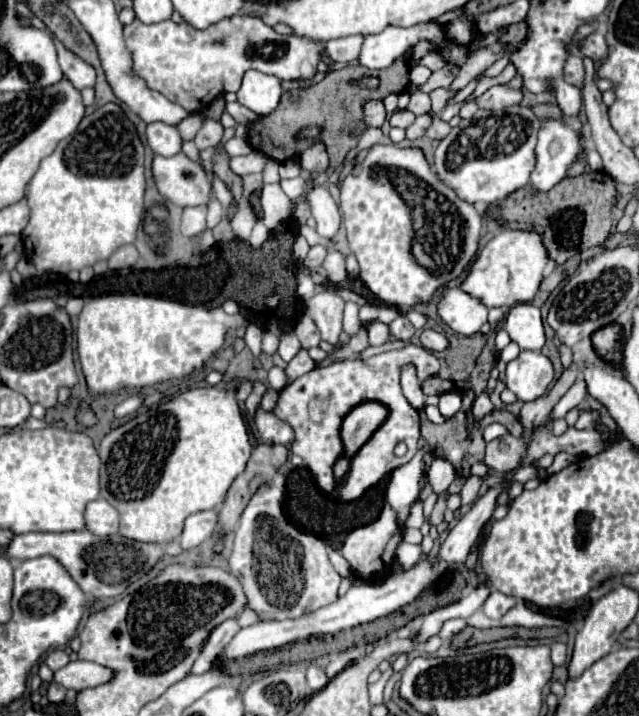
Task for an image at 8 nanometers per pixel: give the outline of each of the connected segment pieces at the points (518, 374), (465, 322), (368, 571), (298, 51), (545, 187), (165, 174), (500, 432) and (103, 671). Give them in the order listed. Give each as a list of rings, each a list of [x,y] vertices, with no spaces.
[[[522,350],[516,360],[506,366],[506,386],[522,402],[544,396],[554,382],[554,366],[542,352]]]
[[[452,288],[444,294],[438,304],[438,314],[454,332],[464,336],[476,334],[488,320],[488,308],[484,302],[460,288]]]
[[[384,508],[374,522],[352,530],[346,536],[340,552],[358,576],[368,578],[386,570],[384,552],[386,546],[396,538],[400,542],[402,532],[398,528],[398,522],[394,520],[394,512],[390,512],[390,508]]]
[[[230,16],[212,24],[206,30],[196,30],[188,22],[176,24],[172,20],[164,20],[158,24],[142,24],[136,18],[132,24],[124,26],[124,38],[126,38],[126,48],[132,54],[132,74],[142,78],[150,90],[164,94],[168,100],[180,104],[192,114],[202,112],[220,94],[238,92],[242,76],[248,70],[272,74],[280,80],[300,80],[300,78],[310,80],[314,78],[320,54],[324,52],[324,46],[314,40],[278,34],[274,28],[264,24],[258,16]]]
[[[544,120],[542,132],[538,132],[538,146],[536,146],[536,168],[530,174],[530,186],[534,192],[548,192],[554,184],[558,184],[566,176],[566,168],[578,158],[580,152],[586,152],[586,142],[578,138],[578,134],[556,120]]]
[[[184,152],[172,158],[154,156],[154,180],[160,194],[178,206],[204,206],[210,200],[212,184],[196,162],[188,160]]]
[[[493,423],[486,427],[483,436],[486,442],[490,442],[491,440],[498,438],[498,436],[506,436],[506,434],[510,434],[510,432],[506,430],[505,426],[499,423]]]
[[[76,660],[76,662],[70,662],[66,668],[60,668],[58,672],[54,672],[54,682],[62,684],[64,688],[72,688],[72,690],[80,692],[84,688],[94,688],[94,686],[106,684],[114,676],[116,676],[116,672],[112,668],[106,668],[96,662]]]

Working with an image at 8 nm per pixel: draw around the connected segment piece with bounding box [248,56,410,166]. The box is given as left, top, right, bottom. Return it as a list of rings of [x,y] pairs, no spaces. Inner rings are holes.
[[[404,56],[398,58],[392,66],[384,68],[384,70],[368,70],[368,68],[356,64],[356,66],[346,66],[342,70],[328,72],[320,84],[286,92],[280,100],[280,106],[270,116],[256,118],[252,124],[248,124],[248,140],[250,140],[252,148],[264,152],[268,158],[284,162],[284,160],[292,158],[292,146],[298,144],[296,134],[304,128],[316,126],[316,128],[322,128],[322,136],[324,136],[322,140],[328,146],[330,164],[336,166],[344,160],[348,150],[352,150],[358,144],[360,126],[364,122],[364,112],[362,112],[364,104],[370,100],[384,100],[388,94],[402,94],[404,90],[408,90],[408,84],[410,84],[410,68],[408,68],[408,62]],[[364,74],[378,76],[382,82],[380,88],[372,92],[372,90],[350,86],[350,78],[360,78]]]

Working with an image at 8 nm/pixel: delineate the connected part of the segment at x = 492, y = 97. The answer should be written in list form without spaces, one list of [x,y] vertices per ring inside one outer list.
[[[506,84],[500,86],[492,86],[490,90],[486,90],[476,102],[480,108],[506,108],[506,106],[514,106],[522,100],[522,92],[508,88]]]

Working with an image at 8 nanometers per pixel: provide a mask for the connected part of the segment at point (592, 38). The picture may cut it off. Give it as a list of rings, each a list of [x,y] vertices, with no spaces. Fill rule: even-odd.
[[[592,32],[592,34],[586,38],[586,42],[584,42],[584,46],[580,48],[580,52],[582,52],[582,56],[590,56],[594,62],[602,60],[602,58],[606,56],[606,52],[608,52],[608,48],[606,48],[606,38],[604,38],[600,32]]]

